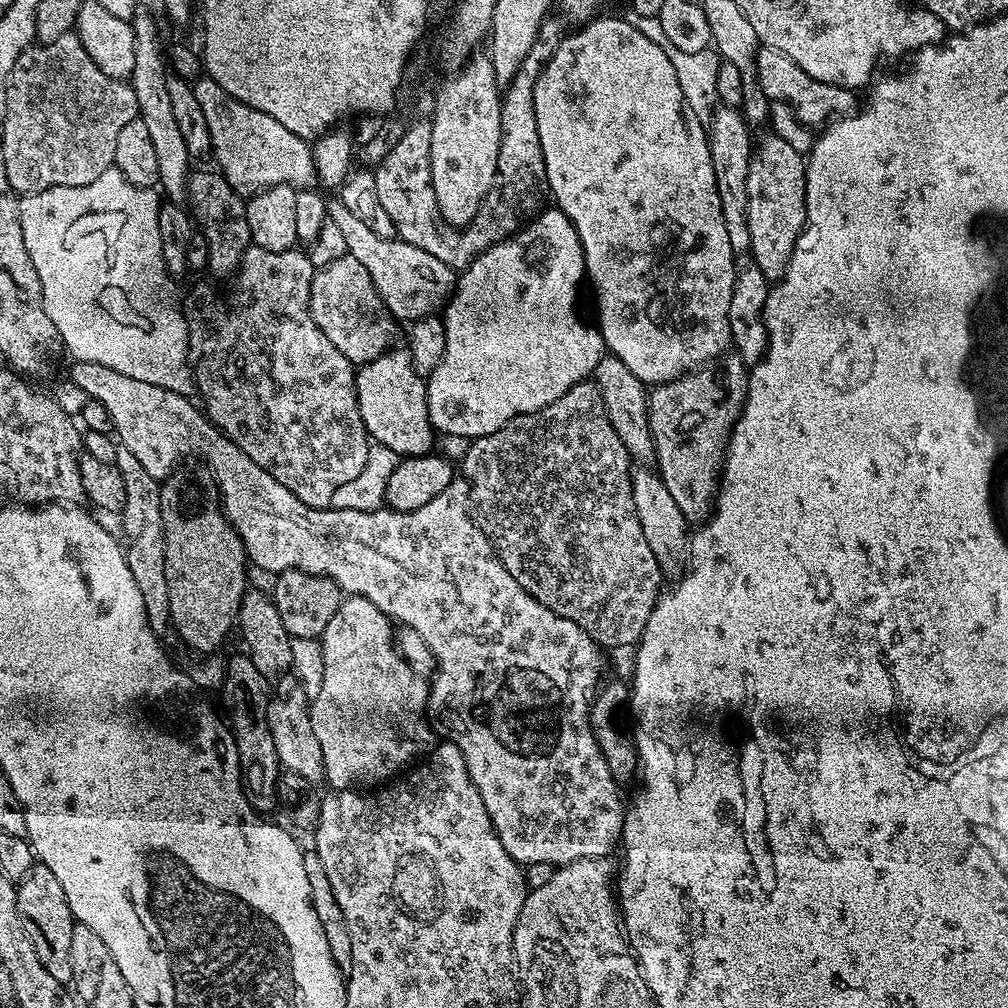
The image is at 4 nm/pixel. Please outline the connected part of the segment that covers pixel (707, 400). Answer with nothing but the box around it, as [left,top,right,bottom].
[648,359,748,522]

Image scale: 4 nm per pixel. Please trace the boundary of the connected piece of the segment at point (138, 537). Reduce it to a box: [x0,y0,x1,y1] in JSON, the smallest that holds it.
[115,443,172,634]

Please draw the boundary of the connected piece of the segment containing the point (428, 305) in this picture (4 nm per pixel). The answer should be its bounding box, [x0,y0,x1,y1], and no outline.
[348,238,458,322]

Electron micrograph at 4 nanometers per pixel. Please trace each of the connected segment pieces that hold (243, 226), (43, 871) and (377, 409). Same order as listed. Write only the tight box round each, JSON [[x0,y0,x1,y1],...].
[[186,171,252,277],[16,863,74,985],[356,346,438,457]]

